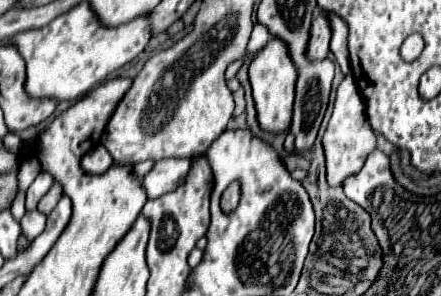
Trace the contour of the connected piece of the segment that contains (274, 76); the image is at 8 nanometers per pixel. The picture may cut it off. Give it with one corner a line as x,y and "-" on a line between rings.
269,38
267,46
263,50
259,50
249,64
249,82
253,88
259,126
263,130
281,132
291,124
295,78
297,78
295,64
291,62
291,56
287,54
287,46
283,46
283,42
279,42
279,38

